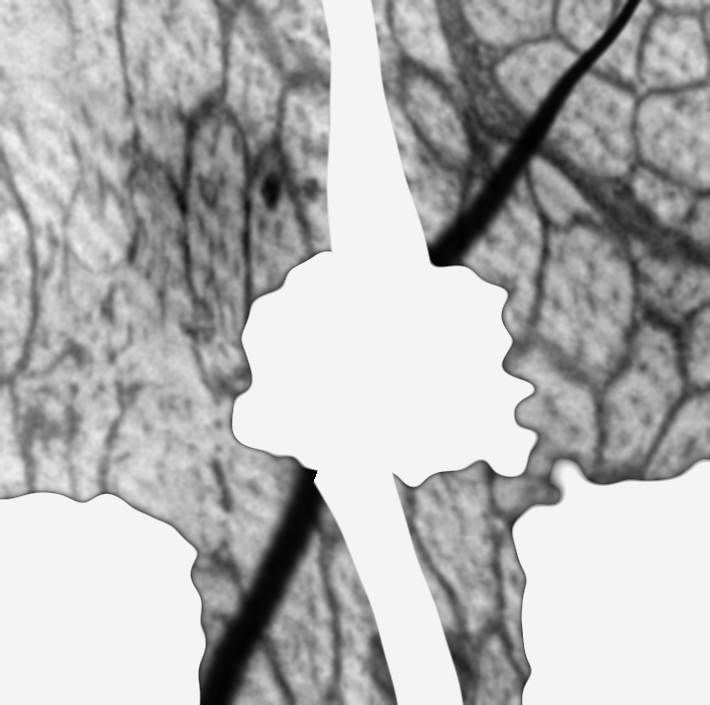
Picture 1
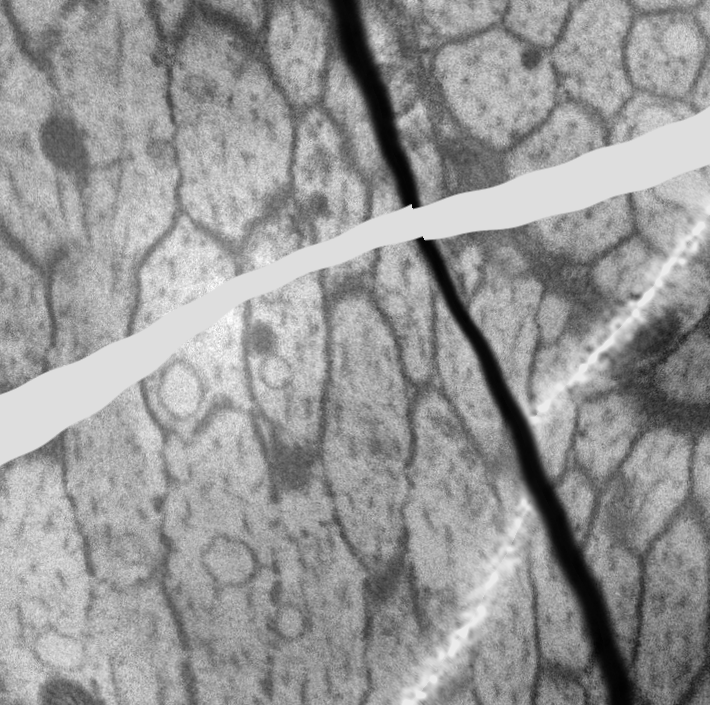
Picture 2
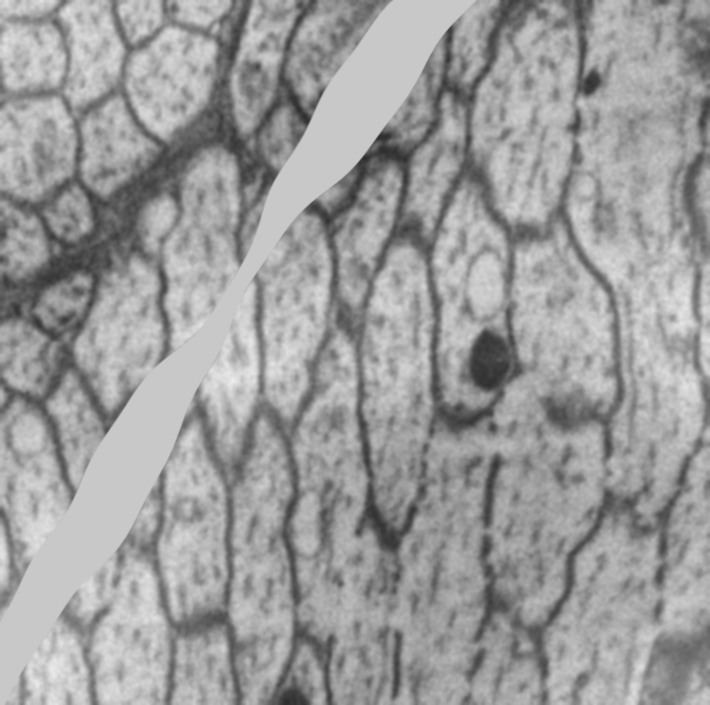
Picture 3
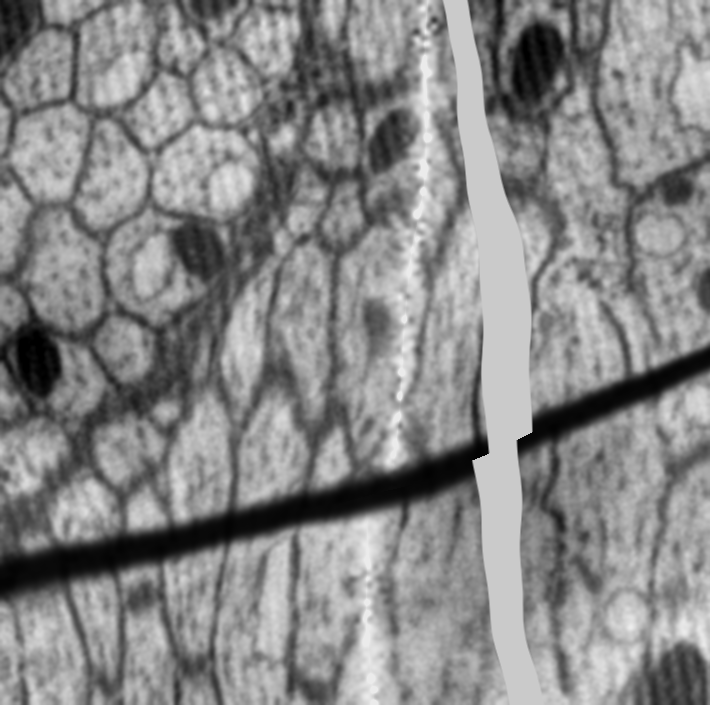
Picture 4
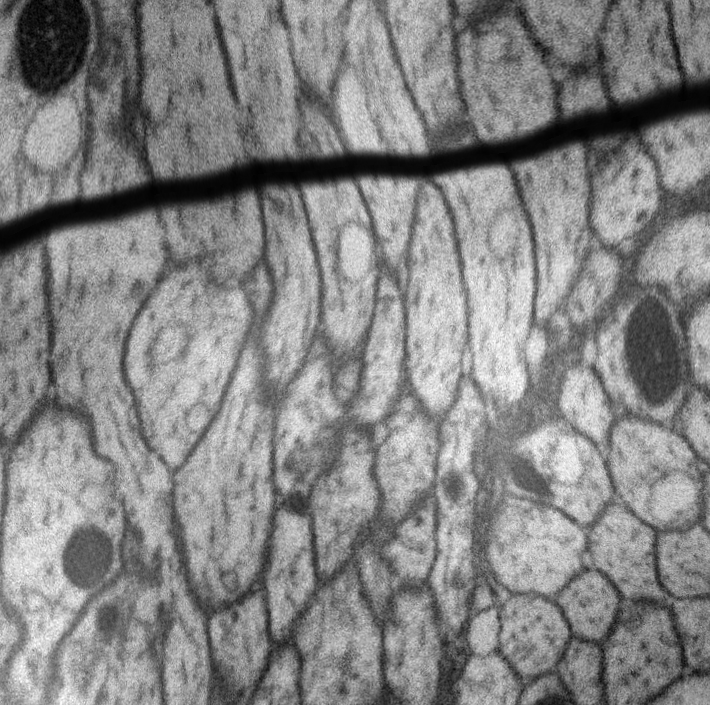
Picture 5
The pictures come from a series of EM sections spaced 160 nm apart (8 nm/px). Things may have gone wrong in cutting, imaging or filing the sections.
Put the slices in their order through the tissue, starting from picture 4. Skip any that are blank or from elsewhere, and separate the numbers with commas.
4, 5, 2, 3, 1

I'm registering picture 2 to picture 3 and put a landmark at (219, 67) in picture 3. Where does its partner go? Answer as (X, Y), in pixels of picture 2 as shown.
(433, 66)

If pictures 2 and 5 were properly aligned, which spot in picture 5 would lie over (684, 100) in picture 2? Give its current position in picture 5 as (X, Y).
(706, 534)

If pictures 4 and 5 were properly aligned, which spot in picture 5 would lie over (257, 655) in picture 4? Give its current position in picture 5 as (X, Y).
(362, 74)

